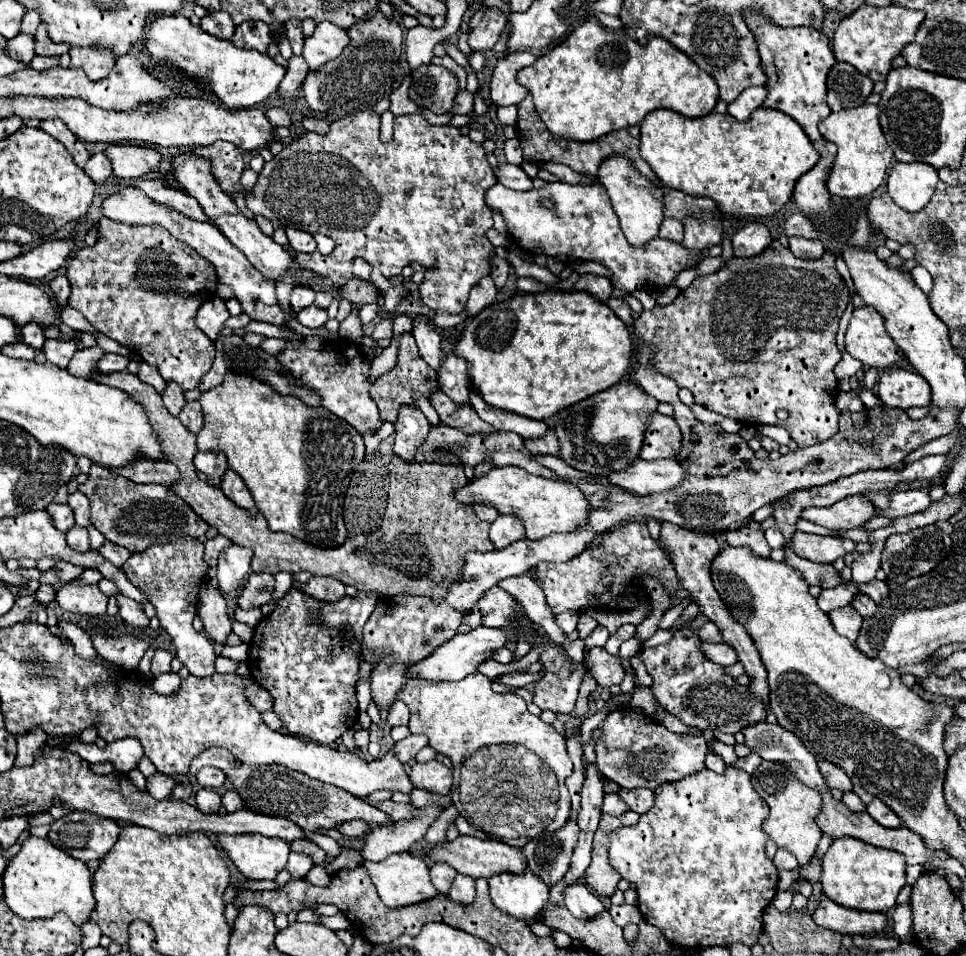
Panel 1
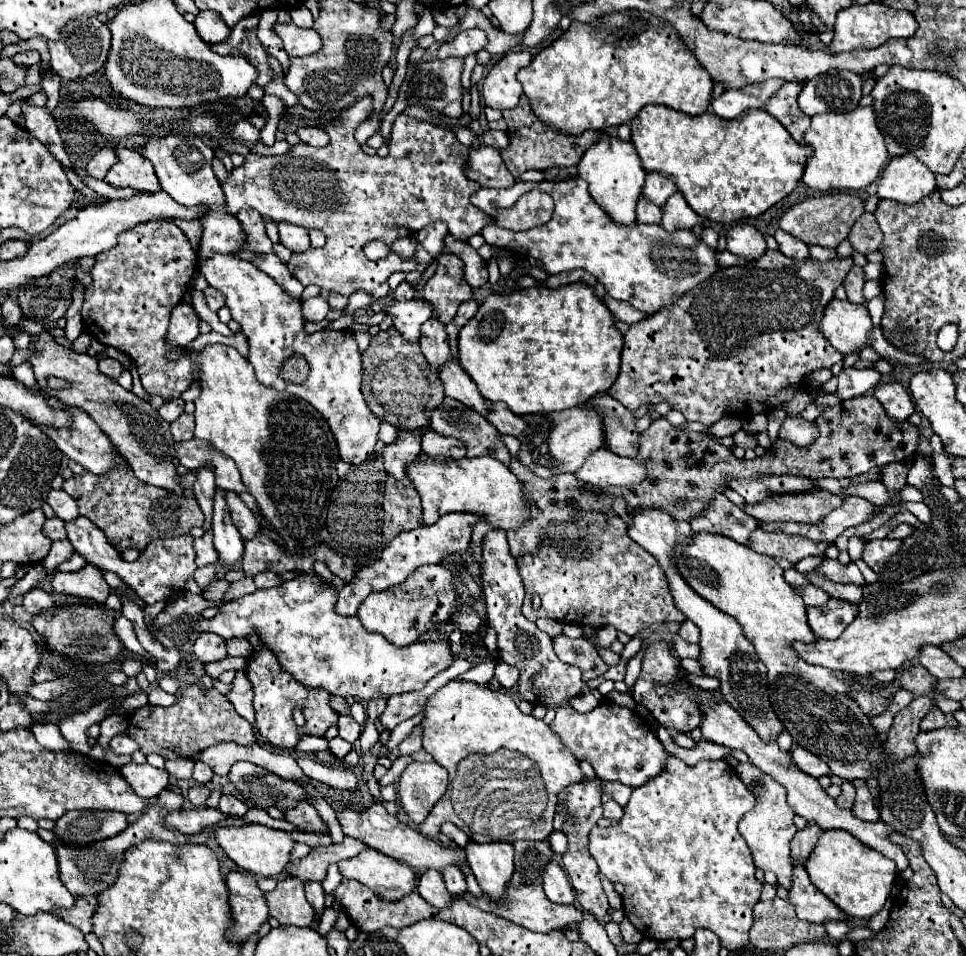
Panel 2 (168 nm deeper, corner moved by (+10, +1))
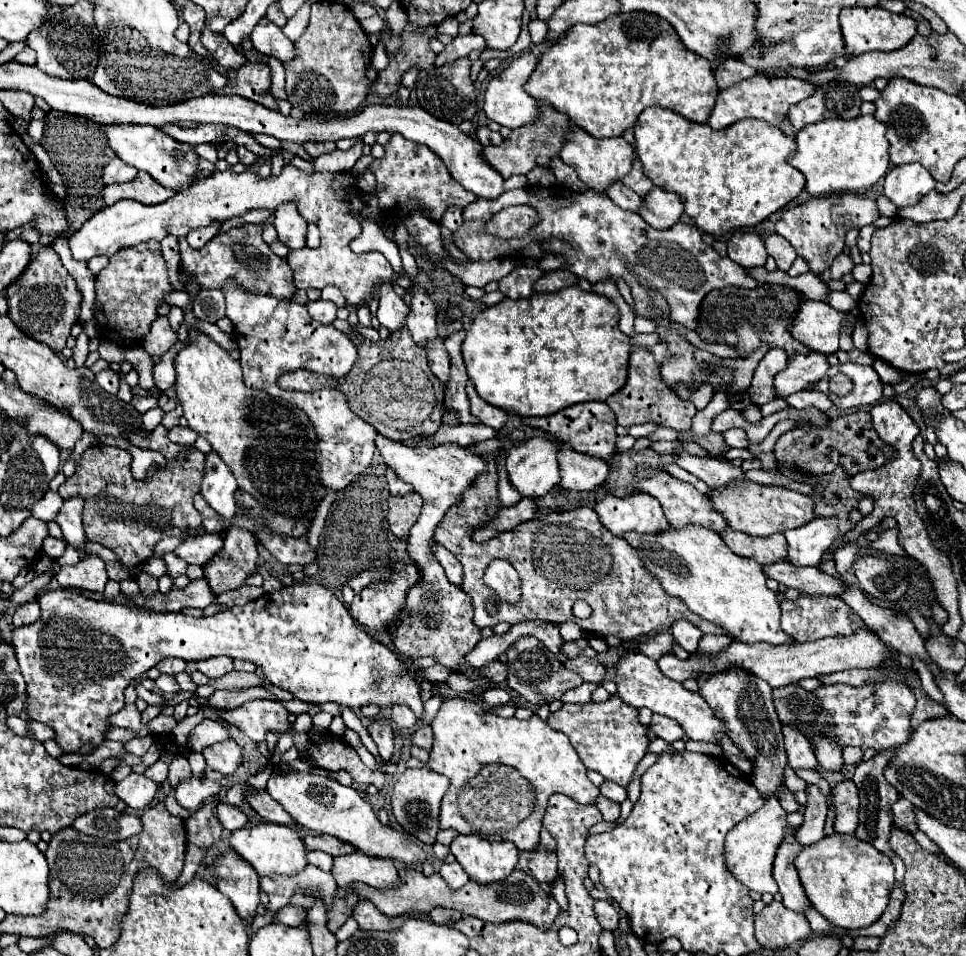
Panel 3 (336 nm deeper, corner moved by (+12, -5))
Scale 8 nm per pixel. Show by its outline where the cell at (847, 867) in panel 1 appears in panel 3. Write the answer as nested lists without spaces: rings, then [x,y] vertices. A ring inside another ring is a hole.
[[[833,833],[807,845],[795,859],[799,879],[811,905],[833,925],[843,929],[861,929],[873,925],[885,911],[895,883],[895,867],[889,857],[855,835]]]

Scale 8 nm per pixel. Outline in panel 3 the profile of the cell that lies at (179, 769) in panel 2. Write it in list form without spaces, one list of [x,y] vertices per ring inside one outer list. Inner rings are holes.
[[[155,761],[151,767],[147,767],[145,769],[145,775],[149,777],[149,779],[153,779],[153,781],[157,781],[157,783],[163,783],[165,779],[167,779],[167,771],[169,771],[169,763],[165,763],[165,761]]]

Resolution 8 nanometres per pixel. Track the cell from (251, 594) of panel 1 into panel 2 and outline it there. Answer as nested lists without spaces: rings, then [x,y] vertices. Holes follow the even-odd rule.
[[[215,579],[215,581],[211,581],[211,583],[201,591],[201,595],[203,595],[205,599],[211,599],[211,601],[221,601],[227,589],[229,589],[229,583],[227,583],[227,581]]]

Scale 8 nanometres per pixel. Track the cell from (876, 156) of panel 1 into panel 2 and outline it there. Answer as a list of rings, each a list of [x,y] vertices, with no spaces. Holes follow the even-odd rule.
[[[857,107],[849,113],[813,115],[811,127],[805,131],[805,143],[813,149],[813,155],[805,163],[803,183],[819,191],[859,191],[879,177],[889,159],[873,107]]]

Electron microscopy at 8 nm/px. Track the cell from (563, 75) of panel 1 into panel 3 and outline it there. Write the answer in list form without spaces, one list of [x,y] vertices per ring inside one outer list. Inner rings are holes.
[[[645,11],[617,13],[595,25],[575,23],[565,37],[541,55],[535,71],[525,83],[525,91],[559,113],[565,113],[573,125],[597,139],[623,135],[625,129],[635,125],[637,115],[645,107],[671,109],[695,123],[707,123],[719,93],[711,73],[711,63],[689,51],[667,21]]]

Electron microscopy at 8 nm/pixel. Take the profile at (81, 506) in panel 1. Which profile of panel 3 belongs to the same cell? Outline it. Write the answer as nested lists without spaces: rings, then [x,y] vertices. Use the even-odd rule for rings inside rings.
[[[49,491],[47,495],[43,495],[41,501],[35,503],[35,509],[31,509],[31,513],[41,521],[53,521],[59,515],[61,507],[63,507],[63,499],[59,497],[59,493]]]

